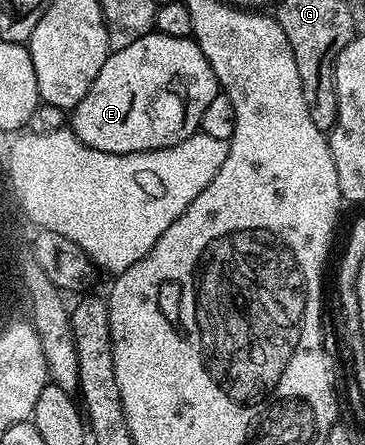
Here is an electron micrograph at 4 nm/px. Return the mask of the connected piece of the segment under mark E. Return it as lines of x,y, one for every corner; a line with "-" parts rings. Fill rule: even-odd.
154,32
135,40
135,44
127,44
127,48
110,53
103,68
99,68
99,76
95,76
87,96
83,96
71,112
71,129
83,144
99,152
134,154
171,148
198,133
203,112
218,92
215,72
192,37
176,38

